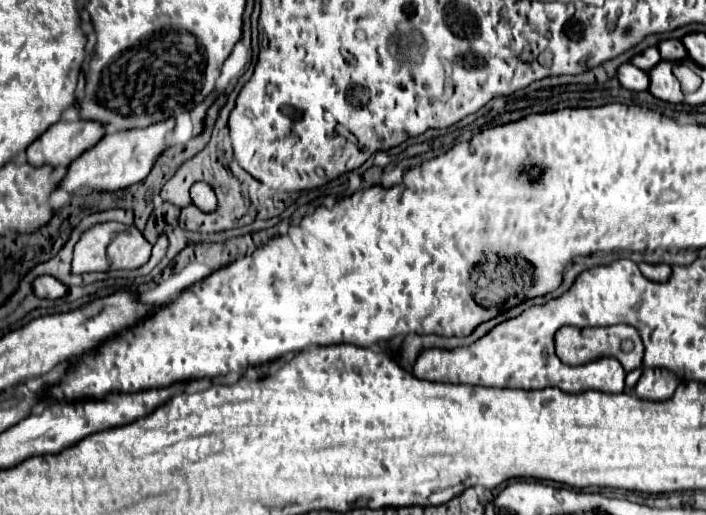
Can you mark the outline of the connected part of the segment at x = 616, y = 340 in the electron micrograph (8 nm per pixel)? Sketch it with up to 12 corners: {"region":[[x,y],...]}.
{"region":[[630,325],[562,327],[556,353],[566,365],[602,355],[624,371],[642,367],[644,345]]}

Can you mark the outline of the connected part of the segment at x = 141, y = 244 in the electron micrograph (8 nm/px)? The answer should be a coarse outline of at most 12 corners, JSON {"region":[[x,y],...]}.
{"region":[[98,223],[74,273],[140,269],[152,245],[134,225]]}

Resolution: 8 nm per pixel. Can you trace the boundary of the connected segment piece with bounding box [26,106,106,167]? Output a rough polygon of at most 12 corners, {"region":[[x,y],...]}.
{"region":[[76,106],[28,149],[28,163],[68,167],[106,135]]}

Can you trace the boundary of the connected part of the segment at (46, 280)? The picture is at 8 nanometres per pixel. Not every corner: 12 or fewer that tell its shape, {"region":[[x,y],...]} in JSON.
{"region":[[38,277],[34,295],[42,299],[60,299],[68,287],[54,277]]}

